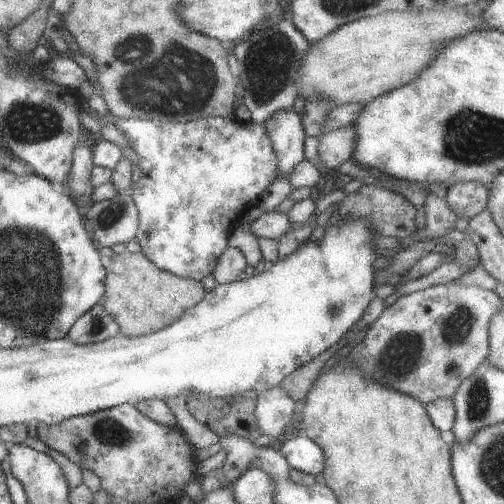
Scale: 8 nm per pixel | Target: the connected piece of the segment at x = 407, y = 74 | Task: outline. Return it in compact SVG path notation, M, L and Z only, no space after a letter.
M458 6L416 12L388 11L362 17L340 26L322 40L308 43L296 72L296 92L304 102L322 98L336 105L365 104L414 80L436 58L444 42L472 30L492 30L475 6L469 6L468 12L466 7Z

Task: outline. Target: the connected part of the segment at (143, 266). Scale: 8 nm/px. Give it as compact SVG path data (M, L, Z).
M126 251L122 254L114 254L107 258L105 266L105 293L103 294L102 306L104 310L114 318L120 327L120 334L129 337L147 335L157 330L162 330L176 322L184 314L185 310L198 304L207 293L200 281L175 276L170 272L162 271L160 268L150 263L141 252L130 253Z

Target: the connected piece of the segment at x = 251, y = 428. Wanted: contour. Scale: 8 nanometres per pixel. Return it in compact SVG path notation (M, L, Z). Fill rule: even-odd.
M254 390L233 394L229 397L208 398L202 395L185 397L192 416L218 438L234 434L254 442L261 434L256 426L256 398Z

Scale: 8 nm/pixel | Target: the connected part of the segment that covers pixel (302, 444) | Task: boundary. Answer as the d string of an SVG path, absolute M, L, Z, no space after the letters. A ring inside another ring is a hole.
M303 432L285 437L277 444L278 450L291 469L317 476L322 474L325 456L322 449Z

